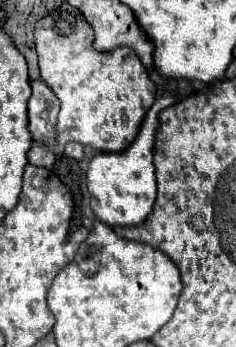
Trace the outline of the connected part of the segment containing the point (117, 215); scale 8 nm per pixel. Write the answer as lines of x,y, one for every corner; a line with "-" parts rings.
167,93
157,98
143,121
136,141
122,153
96,153
88,163
86,183
90,183
90,205
94,215
110,225
138,225
146,215
150,215
152,205
156,201
156,177
152,163
152,147
154,147
154,127
158,127
158,111
169,107
176,101
176,93

